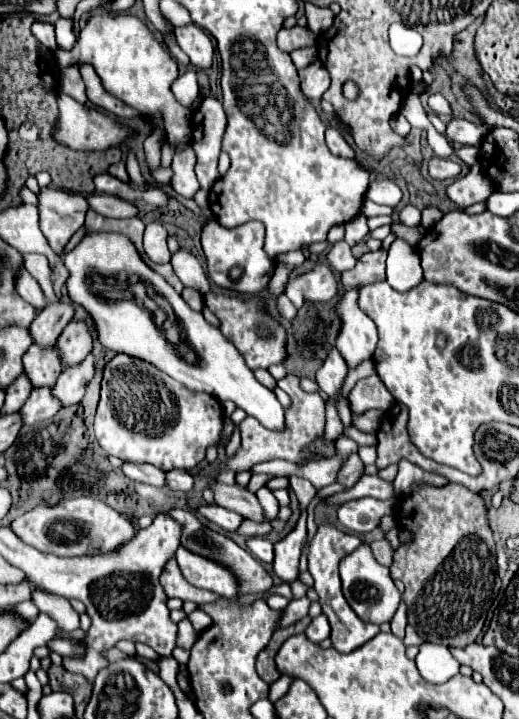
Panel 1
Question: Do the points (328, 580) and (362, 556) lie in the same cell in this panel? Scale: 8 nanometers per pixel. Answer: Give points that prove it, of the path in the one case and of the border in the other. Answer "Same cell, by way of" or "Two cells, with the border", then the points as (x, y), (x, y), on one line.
Two cells, with the border (363, 542), (351, 554), (340, 560), (339, 581), (344, 598), (350, 605), (350, 608), (356, 613), (356, 616), (364, 622), (379, 625)

